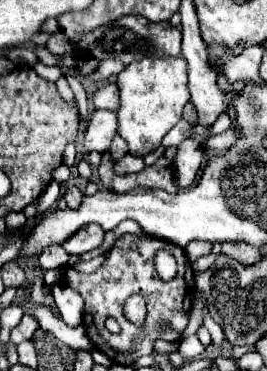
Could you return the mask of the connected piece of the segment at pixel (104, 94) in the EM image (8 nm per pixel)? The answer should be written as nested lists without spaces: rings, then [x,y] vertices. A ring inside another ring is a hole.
[[[114,83],[102,85],[94,93],[92,103],[94,103],[96,109],[112,109],[112,111],[116,111],[118,109],[118,87]]]

